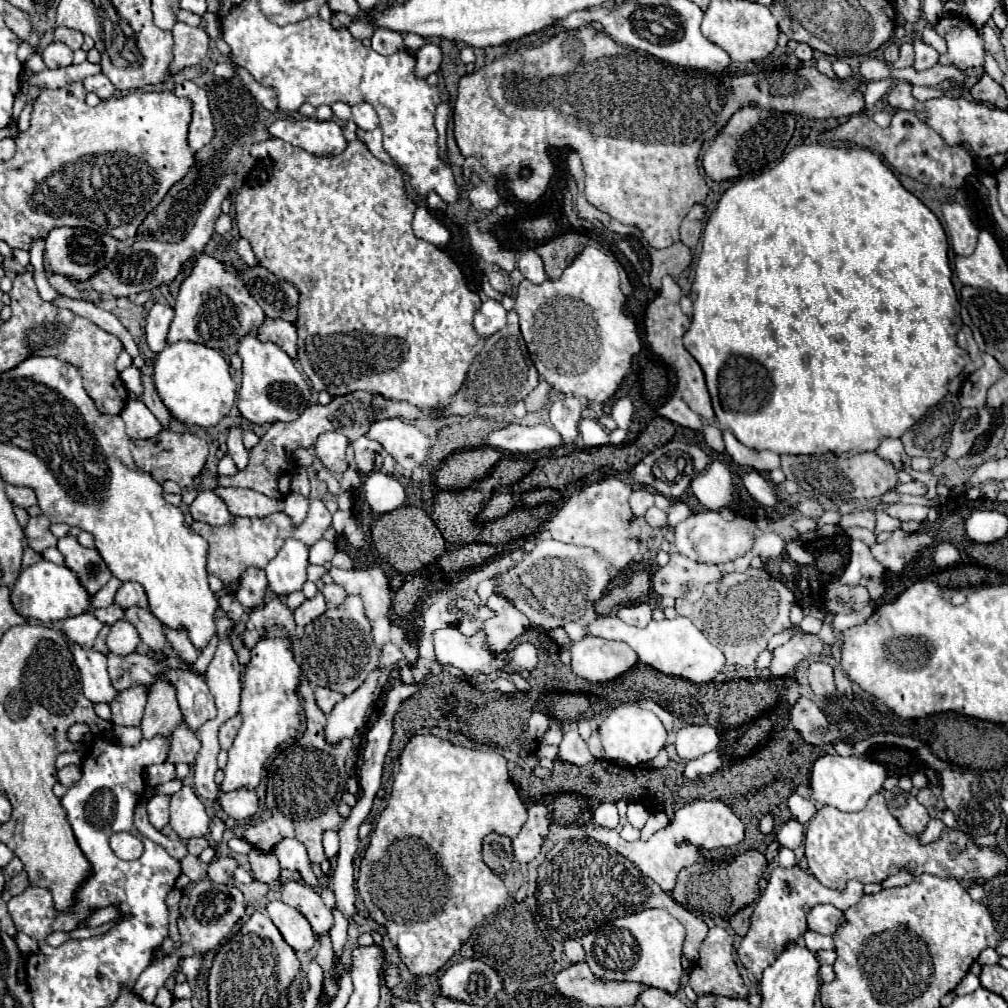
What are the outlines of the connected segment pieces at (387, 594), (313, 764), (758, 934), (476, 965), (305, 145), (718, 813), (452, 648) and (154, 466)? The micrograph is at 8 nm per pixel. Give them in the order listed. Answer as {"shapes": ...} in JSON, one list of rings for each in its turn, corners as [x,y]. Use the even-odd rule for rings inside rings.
{"shapes":[[[[331,567],[329,575],[349,595],[361,597],[377,649],[381,649],[385,643],[389,643],[391,589],[389,589],[389,579],[385,577],[385,573],[379,567],[353,569],[353,571],[343,571],[343,569]]],[[[307,677],[299,683],[299,695],[305,701],[307,729],[301,739],[295,741],[293,747],[285,749],[285,755],[277,755],[269,767],[267,789],[265,789],[265,807],[271,811],[271,817],[263,823],[255,823],[243,831],[243,839],[247,839],[255,849],[269,853],[281,839],[293,837],[307,847],[309,861],[321,863],[325,861],[325,851],[321,845],[321,837],[325,831],[339,831],[345,819],[337,813],[337,805],[341,795],[347,791],[347,771],[345,759],[351,751],[351,739],[343,739],[337,745],[329,745],[325,739],[325,713],[317,707],[313,697],[313,687]]],[[[791,867],[791,869],[773,869],[769,883],[750,918],[749,931],[743,937],[737,955],[747,969],[747,975],[753,983],[761,981],[761,973],[765,967],[769,967],[789,945],[795,945],[799,937],[807,931],[807,911],[819,903],[831,903],[837,909],[845,911],[863,897],[863,885],[859,881],[849,881],[843,891],[831,891],[825,889],[813,875],[803,871],[801,867]]],[[[465,957],[445,971],[445,975],[439,979],[439,985],[441,993],[447,997],[457,997],[459,1001],[485,1007],[503,987],[503,979],[481,959]]],[[[277,119],[269,127],[271,135],[283,139],[295,147],[305,149],[307,153],[315,153],[319,157],[339,155],[347,147],[347,139],[343,129],[335,121],[319,121],[319,119]]],[[[693,801],[679,811],[675,811],[673,823],[669,823],[665,829],[657,831],[649,841],[625,841],[615,829],[605,829],[605,827],[595,827],[591,831],[591,837],[599,843],[605,843],[625,855],[631,863],[635,863],[643,875],[651,877],[663,891],[671,893],[677,881],[677,875],[683,867],[705,861],[699,853],[701,847],[705,849],[717,849],[717,847],[733,847],[739,841],[743,841],[743,823],[739,817],[721,801]]],[[[455,627],[437,629],[433,633],[435,655],[443,665],[455,665],[463,669],[467,675],[475,675],[479,671],[491,673],[493,669],[503,671],[503,657],[507,653],[491,657],[489,649],[481,645],[481,631],[473,637],[465,637]]],[[[163,429],[153,439],[131,441],[131,453],[133,453],[135,465],[139,469],[143,469],[145,473],[149,473],[157,483],[165,483],[171,479],[171,481],[179,483],[183,489],[191,489],[195,483],[195,477],[199,477],[199,473],[205,465],[209,449],[207,449],[207,443],[193,433],[175,433],[175,431]]]]}

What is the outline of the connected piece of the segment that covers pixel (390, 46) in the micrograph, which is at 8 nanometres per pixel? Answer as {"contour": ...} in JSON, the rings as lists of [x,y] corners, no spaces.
{"contour":[[[377,29],[375,35],[371,37],[371,43],[373,43],[371,47],[381,55],[391,55],[405,49],[401,33],[391,31],[391,29]]]}

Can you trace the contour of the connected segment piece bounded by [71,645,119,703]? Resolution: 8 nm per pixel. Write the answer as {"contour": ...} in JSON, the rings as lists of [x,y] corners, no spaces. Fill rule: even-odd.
{"contour":[[[77,645],[71,647],[77,667],[81,669],[81,681],[83,681],[83,693],[91,703],[113,703],[113,699],[119,695],[115,687],[111,685],[109,673],[107,673],[107,657],[97,651],[85,651]]]}

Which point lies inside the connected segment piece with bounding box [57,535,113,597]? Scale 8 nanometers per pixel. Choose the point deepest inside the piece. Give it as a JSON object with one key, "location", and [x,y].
{"location":[92,572]}

